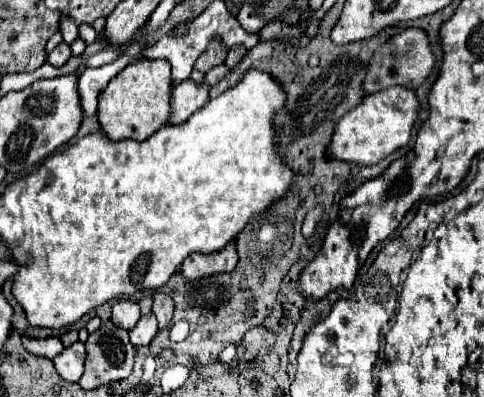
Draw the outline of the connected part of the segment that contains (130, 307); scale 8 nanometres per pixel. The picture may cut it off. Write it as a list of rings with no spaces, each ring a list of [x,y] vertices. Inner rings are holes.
[[[119,300],[115,306],[113,306],[113,314],[111,314],[111,320],[119,326],[119,328],[125,328],[125,330],[131,330],[141,318],[141,310],[139,310],[139,304],[133,302],[133,300]]]

